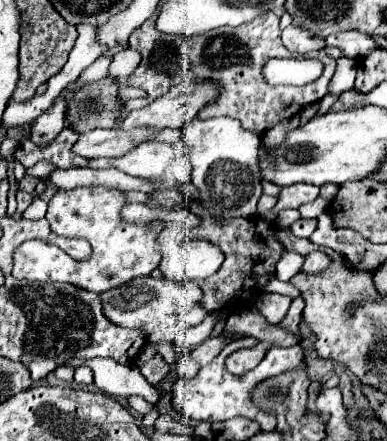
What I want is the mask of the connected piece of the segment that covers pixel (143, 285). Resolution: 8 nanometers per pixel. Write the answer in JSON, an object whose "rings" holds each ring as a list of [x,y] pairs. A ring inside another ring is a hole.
{"rings":[[[138,277],[120,287],[104,291],[100,295],[104,315],[110,321],[114,321],[116,325],[122,325],[122,327],[142,325],[148,341],[160,341],[160,339],[170,341],[170,339],[174,339],[174,335],[178,331],[184,331],[184,329],[190,329],[190,327],[202,323],[208,315],[208,311],[202,305],[202,297],[204,297],[204,293],[196,283],[192,283],[192,281],[176,283],[166,277],[162,277],[162,279]]]}

